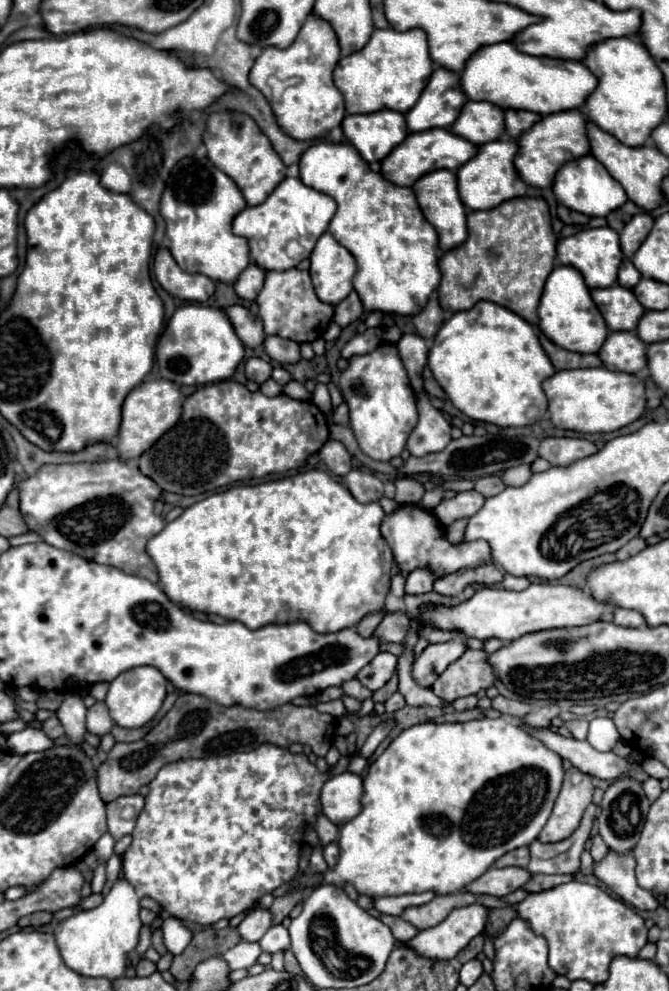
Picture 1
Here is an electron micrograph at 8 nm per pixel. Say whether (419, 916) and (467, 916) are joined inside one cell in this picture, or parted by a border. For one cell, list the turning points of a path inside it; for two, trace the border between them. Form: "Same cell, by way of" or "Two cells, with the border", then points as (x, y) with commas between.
Two cells, with the border (420, 930), (439, 925), (449, 916), (453, 909), (466, 907), (479, 901)

